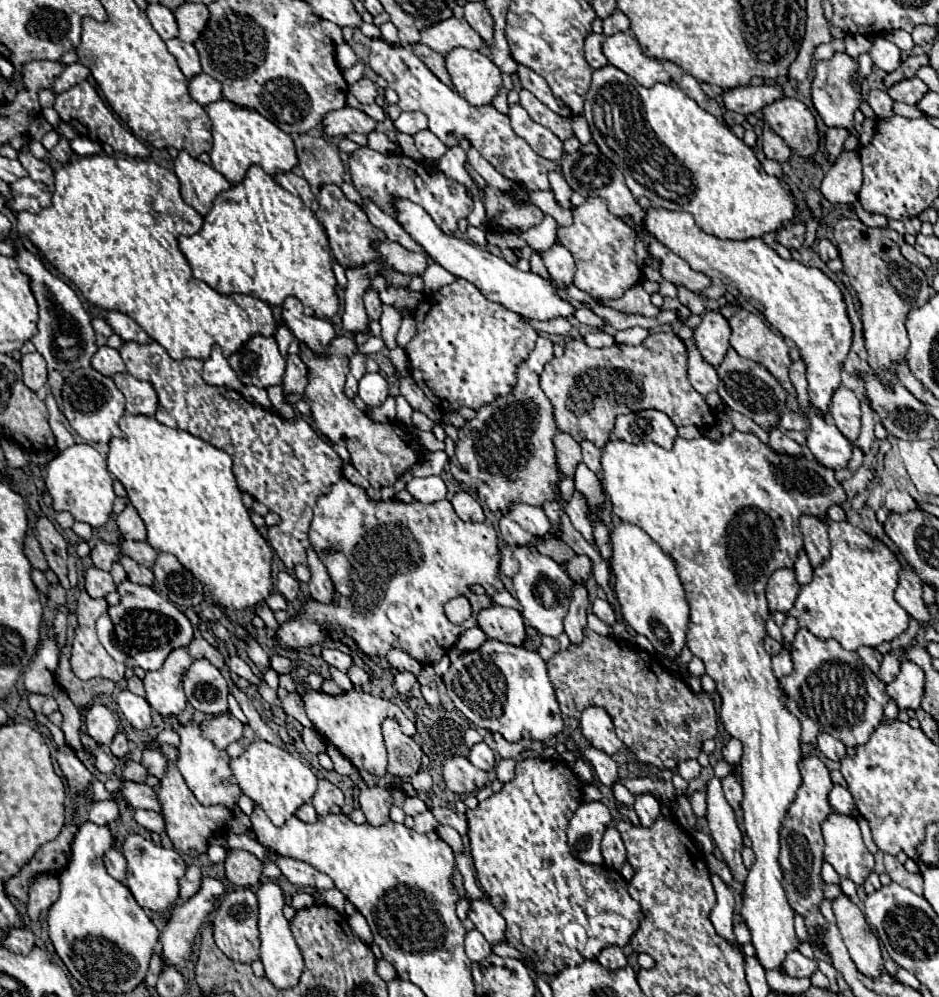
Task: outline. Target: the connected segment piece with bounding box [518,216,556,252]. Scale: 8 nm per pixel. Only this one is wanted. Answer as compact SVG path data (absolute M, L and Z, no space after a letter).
M546 216L542 224L530 228L528 232L520 232L518 236L522 240L526 240L532 250L542 252L556 242L556 220L552 216Z

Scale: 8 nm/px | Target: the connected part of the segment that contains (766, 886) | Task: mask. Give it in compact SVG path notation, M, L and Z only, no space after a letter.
M734 430L732 434L728 434L728 436L722 436L722 440L718 440L718 442L714 442L714 440L710 440L710 438L706 438L706 436L700 436L700 438L694 438L694 440L684 440L684 438L676 438L676 442L674 442L674 446L672 446L672 450L664 450L664 448L660 448L658 444L654 444L654 442L640 442L640 444L630 444L630 442L624 442L624 440L618 440L618 438L610 438L610 442L604 446L604 450L602 450L602 458L600 458L600 464L602 464L602 486L604 486L604 492L608 494L608 498L610 498L610 502L612 502L612 512L614 512L614 516L618 516L622 522L628 522L628 524L634 524L634 526L638 526L638 528L642 528L662 550L664 550L664 554L668 554L670 558L672 558L672 562L676 564L676 570L678 570L678 576L680 576L680 580L682 580L682 586L684 586L684 590L686 590L686 600L688 600L688 604L690 604L690 628L688 628L688 648L690 648L690 652L694 654L694 656L698 656L702 662L704 662L704 666L706 666L706 674L716 682L716 690L718 690L718 694L720 694L720 698L722 698L722 708L720 708L720 720L722 720L722 726L724 726L724 730L730 734L730 736L734 736L734 738L738 738L740 742L742 742L742 746L744 746L744 754L742 754L742 760L740 760L740 774L742 774L742 790L744 790L744 800L742 800L742 812L744 812L744 828L746 828L746 834L750 836L750 840L752 840L752 850L754 850L754 854L756 854L756 862L752 864L752 868L748 870L748 876L746 876L746 882L744 882L744 892L742 892L742 910L740 910L740 914L742 914L742 920L744 920L744 924L750 928L750 936L752 936L752 946L756 948L756 958L760 960L760 964L762 964L762 968L764 970L780 970L782 974L784 974L784 970L782 970L782 960L786 958L786 954L788 952L792 952L792 950L796 950L798 948L798 938L796 938L796 932L794 932L794 910L790 908L790 904L788 904L788 900L786 900L786 892L784 892L784 888L782 888L782 870L780 870L780 864L778 864L778 854L780 854L780 828L782 828L782 822L784 822L784 816L786 816L786 812L788 812L788 808L790 808L790 804L792 804L792 800L796 798L796 790L802 786L802 776L800 776L800 770L798 770L798 764L800 764L800 760L802 760L802 750L800 750L800 722L798 722L798 718L786 708L786 692L780 688L780 684L778 684L778 678L774 676L774 672L772 672L772 666L770 666L770 654L764 650L764 638L766 638L766 622L764 620L768 620L770 618L770 610L768 610L768 602L766 602L766 596L764 596L764 590L766 590L766 582L768 582L768 578L772 576L772 572L776 572L778 568L794 568L794 562L796 562L796 554L798 554L798 550L802 550L802 532L800 532L800 524L798 524L798 518L802 516L802 514L814 514L814 516L818 516L818 518L824 518L826 516L826 510L832 506L832 504L842 504L844 502L844 488L842 488L842 484L834 478L834 470L830 470L830 468L826 468L826 466L822 466L822 464L818 464L814 458L796 458L796 456L786 456L786 454L778 454L778 452L774 452L772 448L768 448L766 444L762 444L754 434L746 434L746 432L738 432L738 430Z

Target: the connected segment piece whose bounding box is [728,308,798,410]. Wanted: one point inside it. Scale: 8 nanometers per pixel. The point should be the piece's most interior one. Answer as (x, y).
(751, 338)

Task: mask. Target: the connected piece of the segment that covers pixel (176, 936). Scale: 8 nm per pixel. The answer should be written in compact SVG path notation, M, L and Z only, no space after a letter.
M206 876L202 880L202 886L200 890L196 892L196 896L192 896L190 900L186 900L184 904L180 906L174 906L172 908L172 916L170 920L166 922L162 934L160 934L160 944L162 944L162 958L164 958L164 964L170 966L178 966L178 968L184 968L186 962L188 962L188 956L190 956L190 950L192 950L192 942L194 942L194 936L198 934L202 922L208 918L208 914L214 910L214 902L216 898L220 898L224 894L224 882L218 880L218 878L210 878Z

